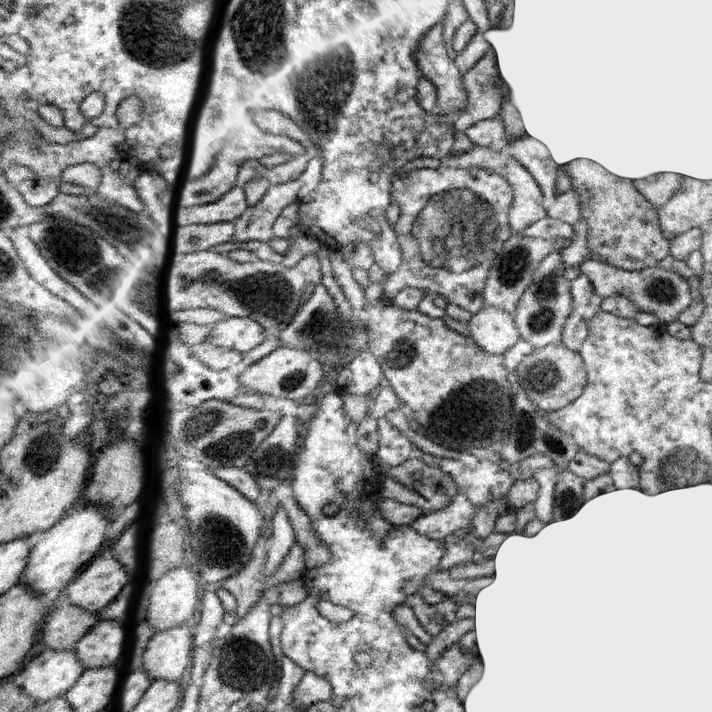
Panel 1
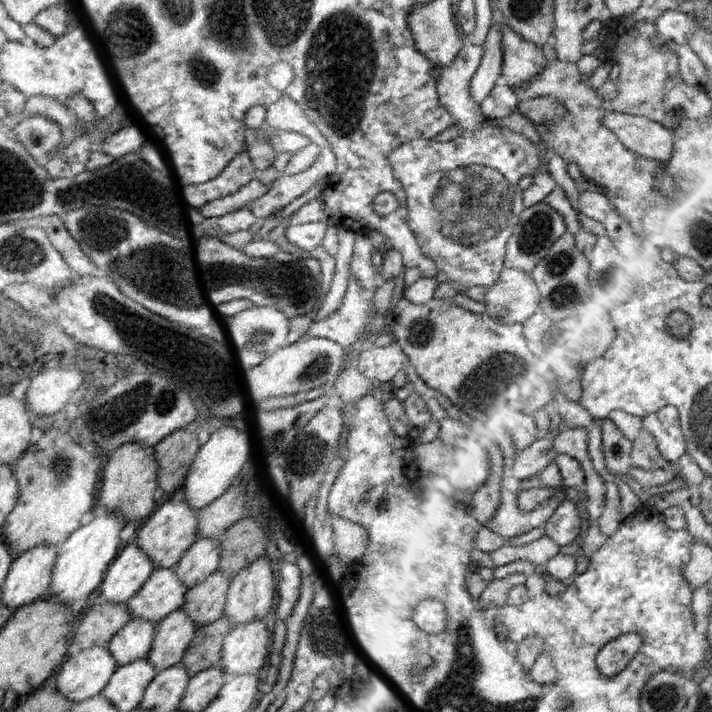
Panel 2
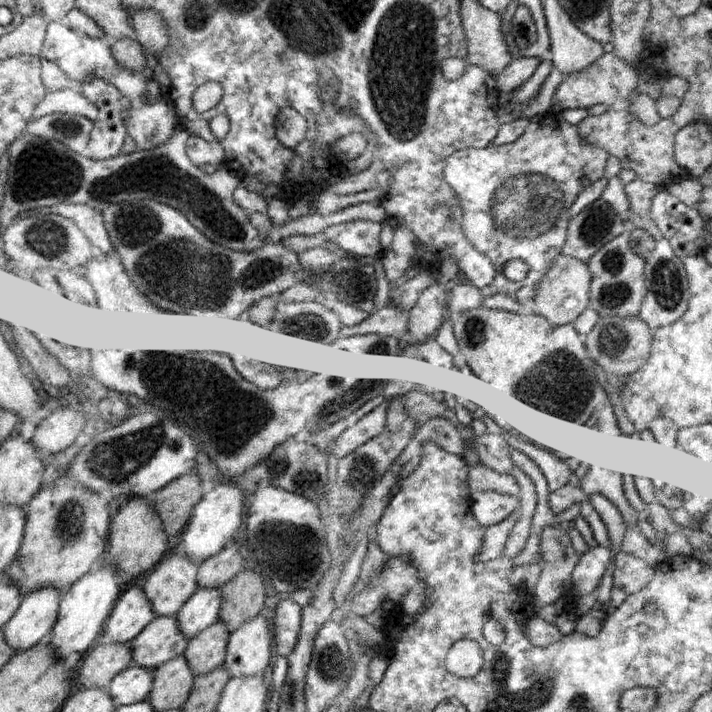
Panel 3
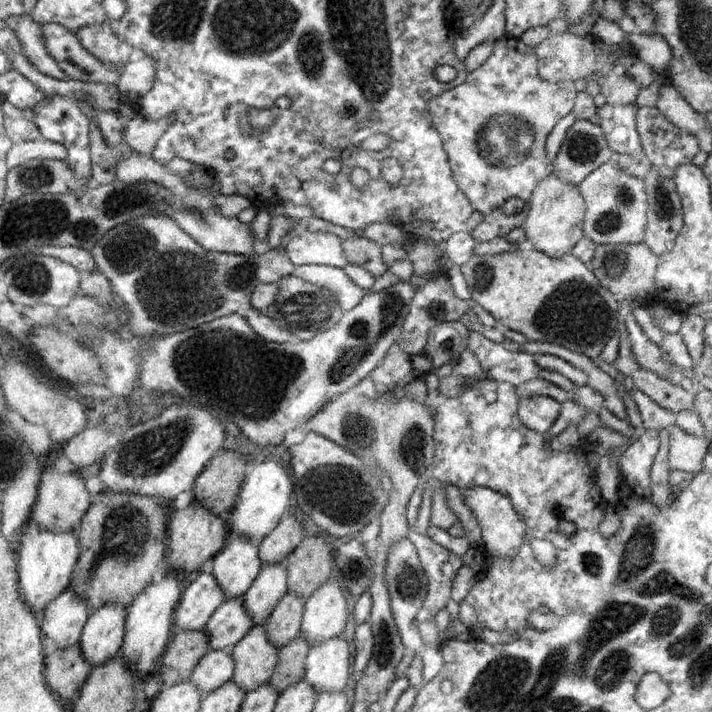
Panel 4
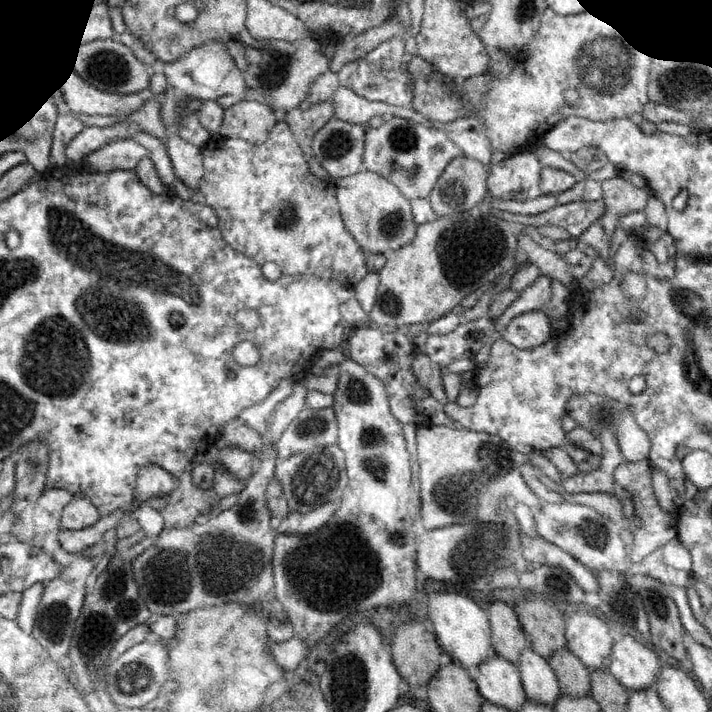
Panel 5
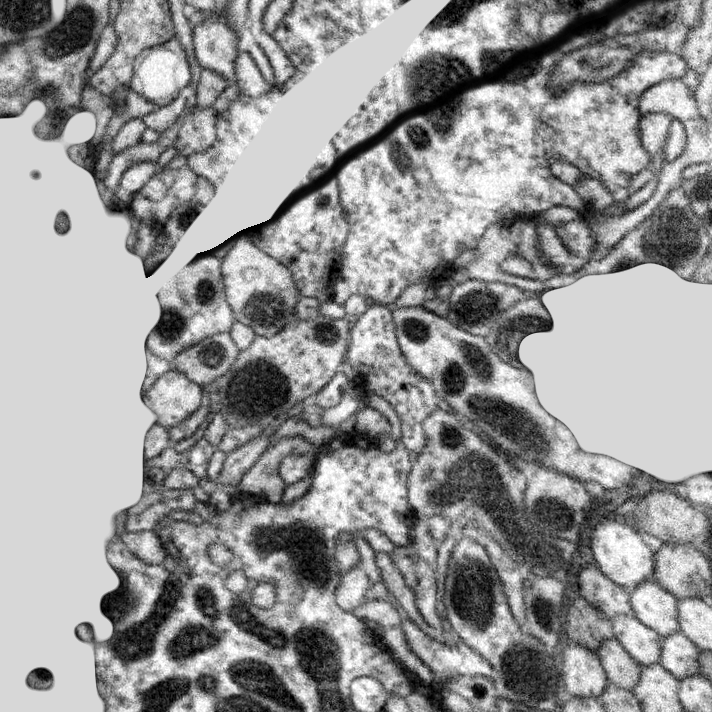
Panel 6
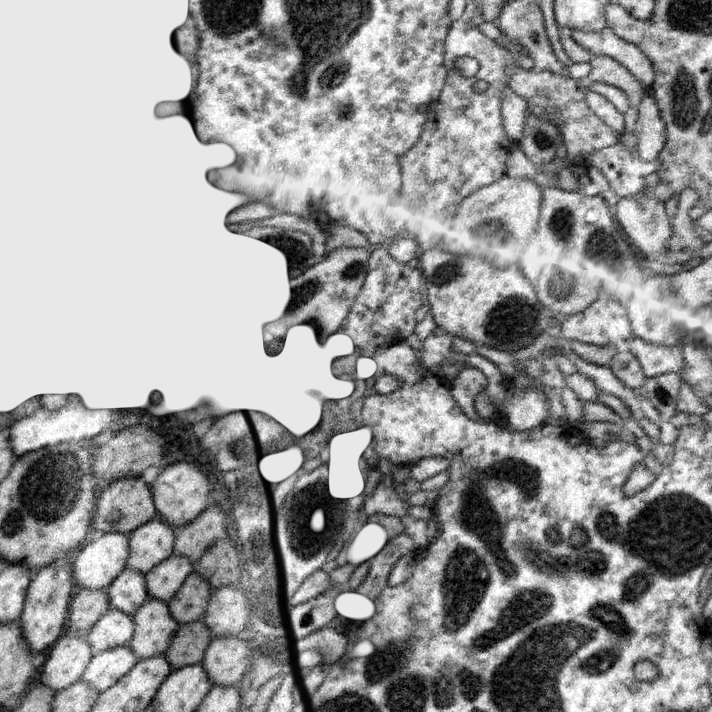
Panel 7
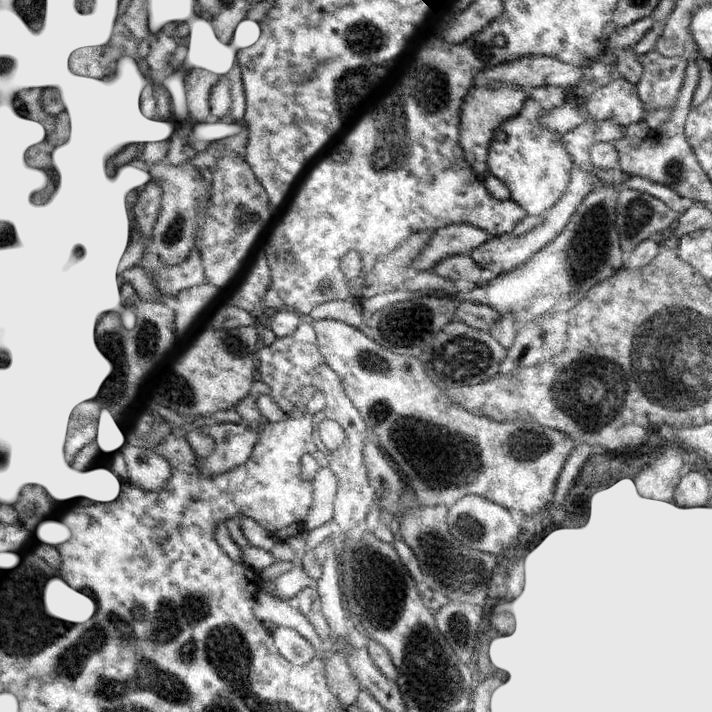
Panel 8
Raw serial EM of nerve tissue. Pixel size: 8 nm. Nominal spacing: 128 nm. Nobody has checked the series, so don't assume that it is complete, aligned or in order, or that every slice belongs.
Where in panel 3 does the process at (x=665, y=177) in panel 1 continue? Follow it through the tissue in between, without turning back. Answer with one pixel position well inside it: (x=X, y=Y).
(x=696, y=149)

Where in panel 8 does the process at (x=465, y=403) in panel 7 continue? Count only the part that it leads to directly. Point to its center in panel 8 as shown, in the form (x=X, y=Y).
(x=197, y=378)

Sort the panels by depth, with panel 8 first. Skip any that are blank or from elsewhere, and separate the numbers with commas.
8, 7, 6, 5, 4, 3, 2, 1

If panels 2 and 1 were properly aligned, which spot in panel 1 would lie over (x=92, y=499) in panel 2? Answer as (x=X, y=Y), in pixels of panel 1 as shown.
(x=66, y=512)

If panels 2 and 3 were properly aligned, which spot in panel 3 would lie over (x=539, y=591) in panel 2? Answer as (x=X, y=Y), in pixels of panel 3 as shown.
(x=570, y=633)

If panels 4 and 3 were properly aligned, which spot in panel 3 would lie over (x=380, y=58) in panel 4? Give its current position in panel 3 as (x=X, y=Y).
(x=418, y=107)

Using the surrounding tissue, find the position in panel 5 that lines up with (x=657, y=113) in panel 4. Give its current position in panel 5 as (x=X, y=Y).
(x=351, y=68)

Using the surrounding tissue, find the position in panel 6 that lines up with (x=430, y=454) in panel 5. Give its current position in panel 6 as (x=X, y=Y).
(x=448, y=428)

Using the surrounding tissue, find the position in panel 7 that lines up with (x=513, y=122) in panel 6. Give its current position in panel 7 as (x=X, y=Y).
(x=228, y=67)

